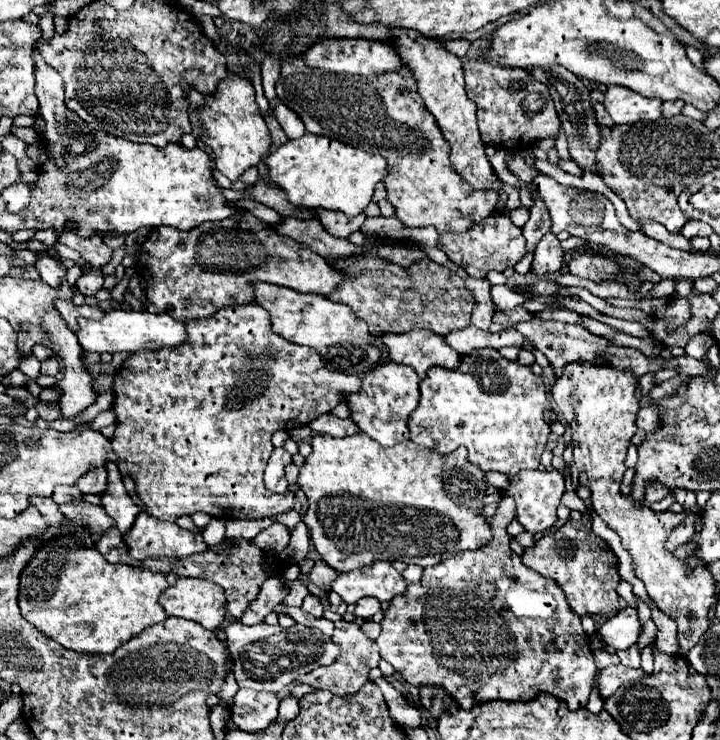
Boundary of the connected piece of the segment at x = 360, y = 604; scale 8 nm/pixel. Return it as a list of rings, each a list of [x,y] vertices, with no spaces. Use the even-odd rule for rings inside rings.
[[[363,597],[357,601],[357,607],[355,607],[355,615],[361,617],[361,619],[369,619],[373,617],[377,611],[381,611],[381,605],[377,599],[373,597]]]

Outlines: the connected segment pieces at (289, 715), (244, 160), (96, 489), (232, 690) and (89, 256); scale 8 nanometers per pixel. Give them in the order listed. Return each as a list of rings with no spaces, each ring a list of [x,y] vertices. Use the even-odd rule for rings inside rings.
[[[289,691],[289,693],[281,699],[277,721],[279,721],[279,723],[287,723],[287,721],[291,721],[295,715],[299,715],[299,697],[295,697],[295,695]]]
[[[229,73],[229,77],[219,85],[215,97],[205,97],[199,91],[189,91],[189,101],[189,117],[193,123],[193,137],[197,137],[197,145],[201,149],[211,149],[215,167],[231,183],[241,179],[247,169],[257,167],[259,161],[269,155],[271,135],[255,103],[253,85],[247,79]]]
[[[91,467],[85,475],[81,475],[81,479],[77,479],[75,485],[83,493],[99,495],[101,491],[105,491],[105,483],[107,483],[107,471],[105,471],[105,467]]]
[[[227,665],[227,677],[225,677],[225,683],[223,683],[223,687],[221,687],[221,691],[217,693],[219,695],[219,699],[223,701],[223,703],[227,703],[227,705],[231,705],[233,703],[233,697],[235,697],[235,693],[237,693],[237,681],[235,681],[235,677],[231,675],[231,669],[229,669],[229,665]]]
[[[67,229],[63,231],[63,235],[59,237],[59,243],[75,249],[81,253],[81,257],[85,261],[89,261],[93,267],[105,267],[111,261],[111,249],[103,243],[103,239],[99,235],[95,237],[79,237],[75,233],[75,229]]]

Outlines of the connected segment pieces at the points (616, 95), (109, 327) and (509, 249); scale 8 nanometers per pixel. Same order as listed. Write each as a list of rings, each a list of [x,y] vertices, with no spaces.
[[[609,85],[603,105],[615,123],[635,123],[661,117],[661,101],[643,97],[621,85]]]
[[[113,309],[105,313],[103,319],[91,321],[81,317],[79,329],[73,329],[73,333],[79,337],[79,345],[83,353],[135,353],[137,349],[161,349],[161,347],[177,347],[185,341],[185,325],[181,321],[175,321],[169,315],[153,315],[153,313],[135,313],[135,311],[123,311]]]
[[[493,213],[481,223],[473,225],[469,231],[457,235],[457,233],[441,233],[439,235],[439,249],[459,267],[467,271],[469,277],[487,277],[487,271],[505,271],[507,267],[513,267],[521,257],[525,255],[525,237],[521,235],[521,229],[511,223],[511,219],[503,213]]]

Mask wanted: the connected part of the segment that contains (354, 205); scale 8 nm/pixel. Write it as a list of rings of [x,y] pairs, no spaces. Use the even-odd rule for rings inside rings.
[[[313,133],[287,141],[275,149],[265,163],[269,169],[269,181],[287,195],[287,201],[293,207],[335,209],[349,217],[363,213],[371,201],[375,185],[385,175],[385,159],[381,159],[381,155],[371,155]]]

